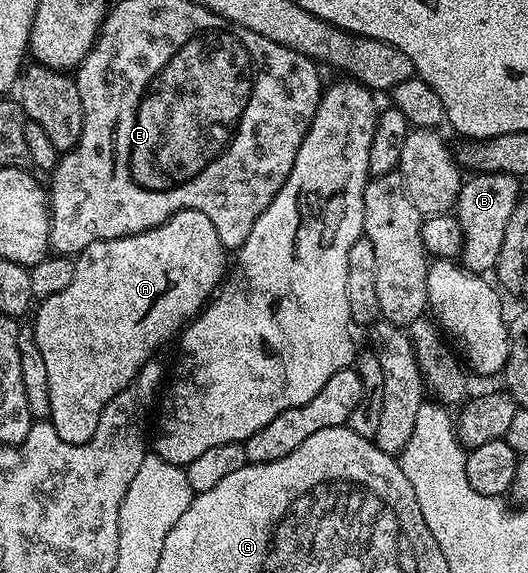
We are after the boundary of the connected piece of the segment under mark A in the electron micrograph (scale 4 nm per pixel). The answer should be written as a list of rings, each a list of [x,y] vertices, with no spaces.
[[[184,208],[172,215],[165,224],[159,224],[133,236],[94,242],[90,246],[86,246],[86,250],[82,250],[75,257],[76,269],[70,286],[66,286],[66,290],[62,290],[59,294],[50,294],[50,298],[39,301],[35,305],[36,320],[31,321],[32,336],[38,342],[38,351],[42,354],[42,362],[46,362],[46,375],[50,381],[50,423],[54,426],[58,438],[62,438],[62,442],[85,444],[94,434],[102,410],[106,410],[109,402],[140,373],[140,367],[143,364],[147,364],[157,355],[156,351],[172,335],[173,339],[207,305],[210,297],[219,289],[225,279],[224,255],[226,255],[226,249],[224,243],[218,238],[218,230],[214,230],[214,222],[210,222],[210,218],[206,218],[206,214],[202,214],[202,210]]]

